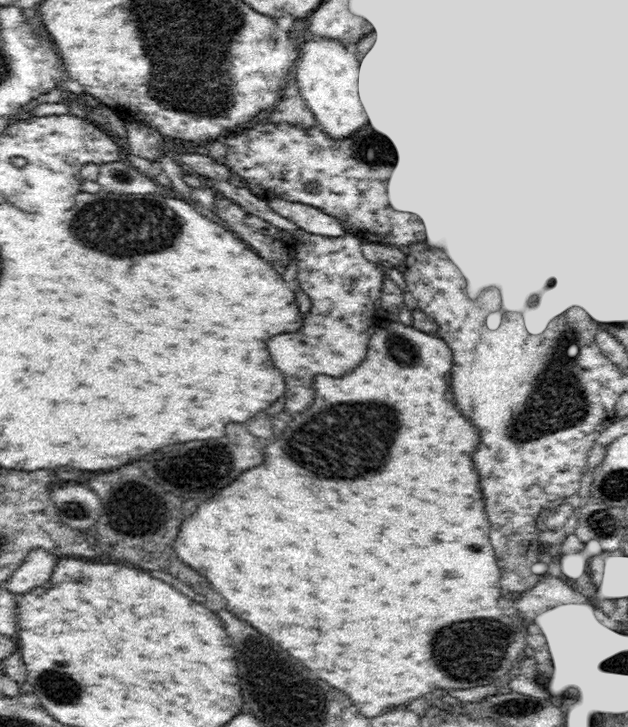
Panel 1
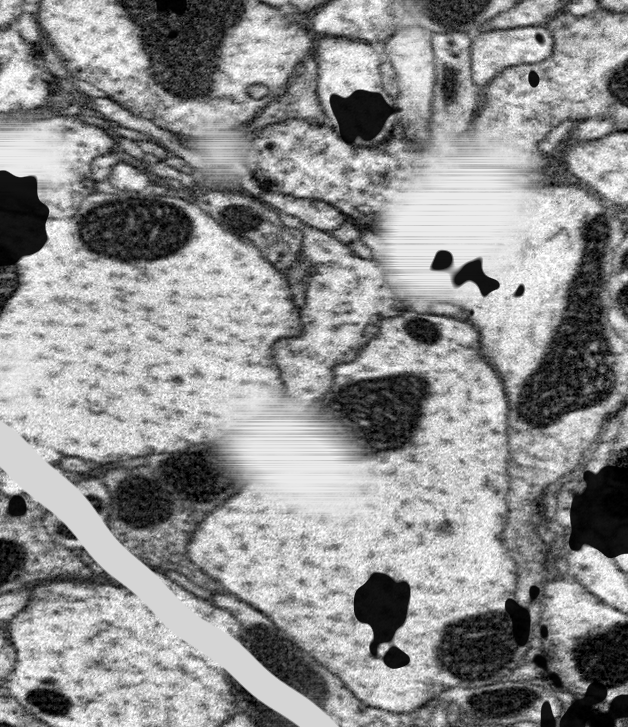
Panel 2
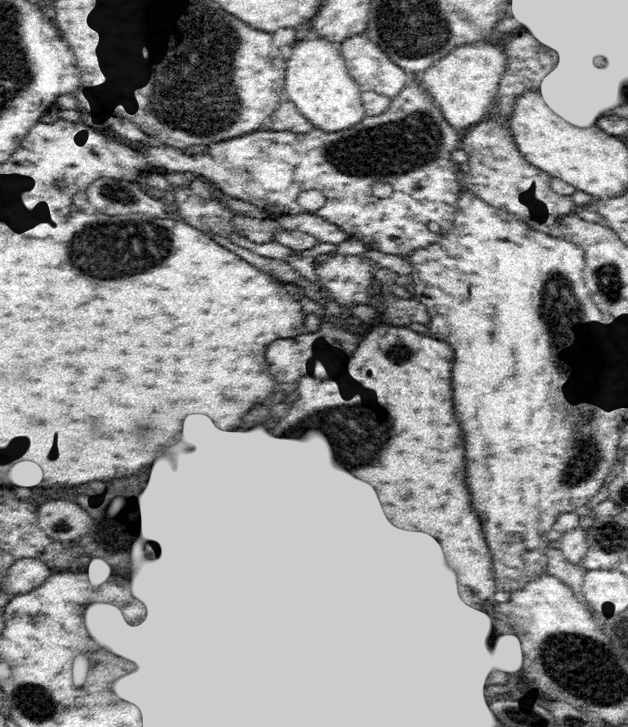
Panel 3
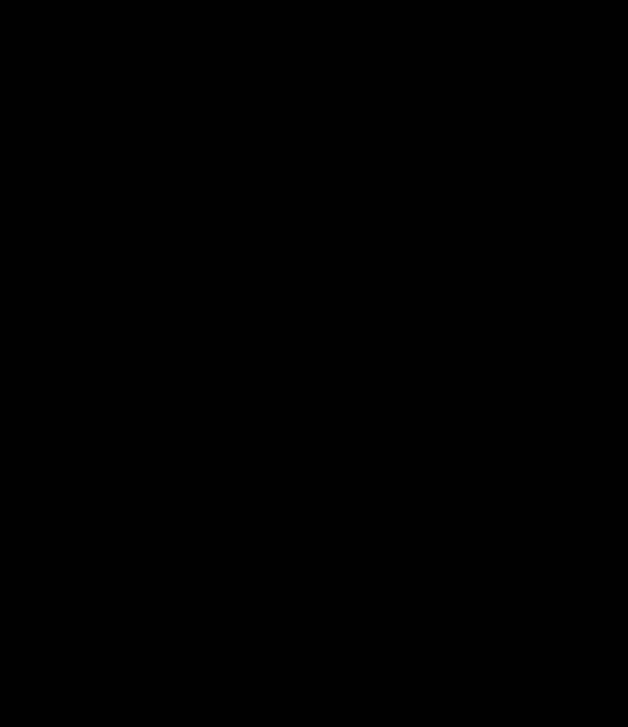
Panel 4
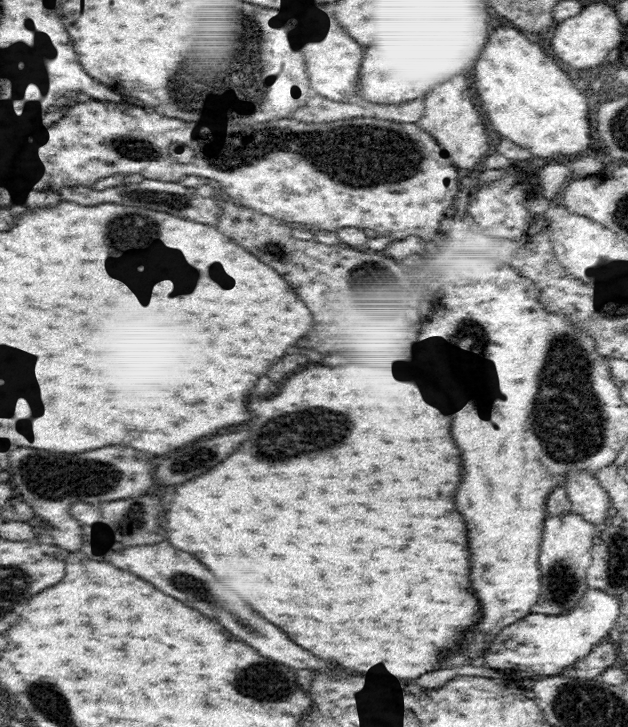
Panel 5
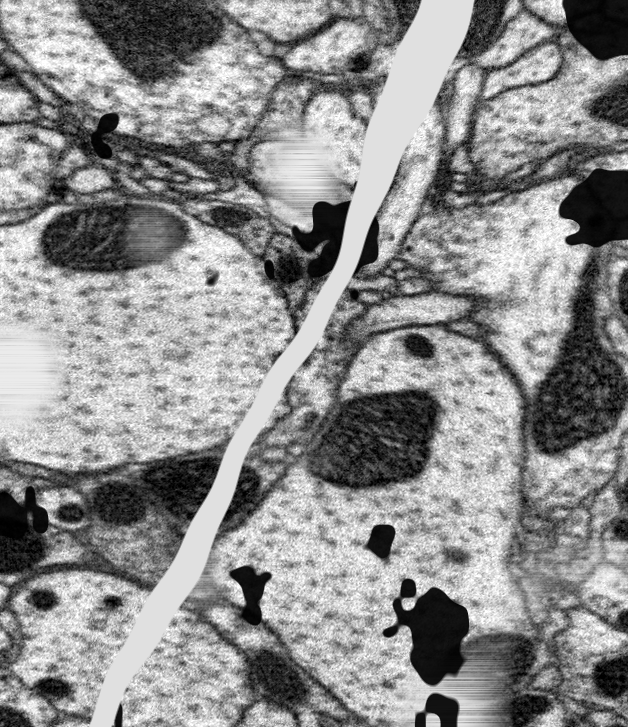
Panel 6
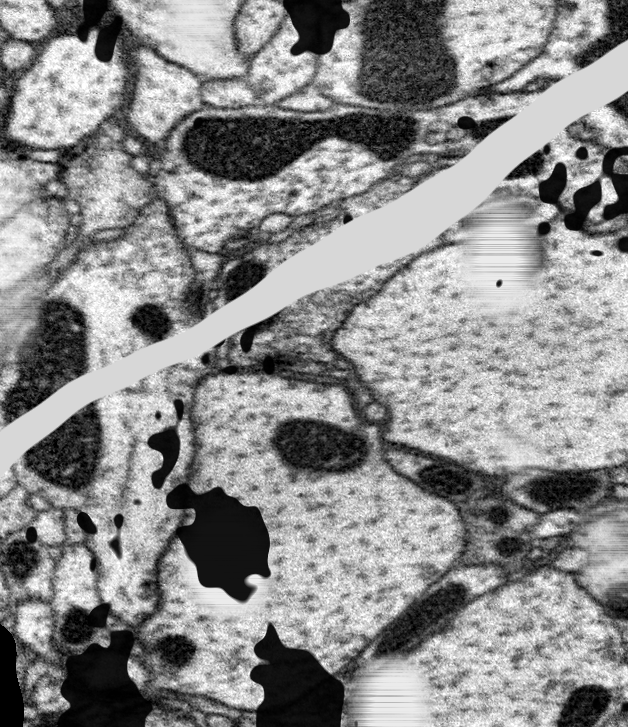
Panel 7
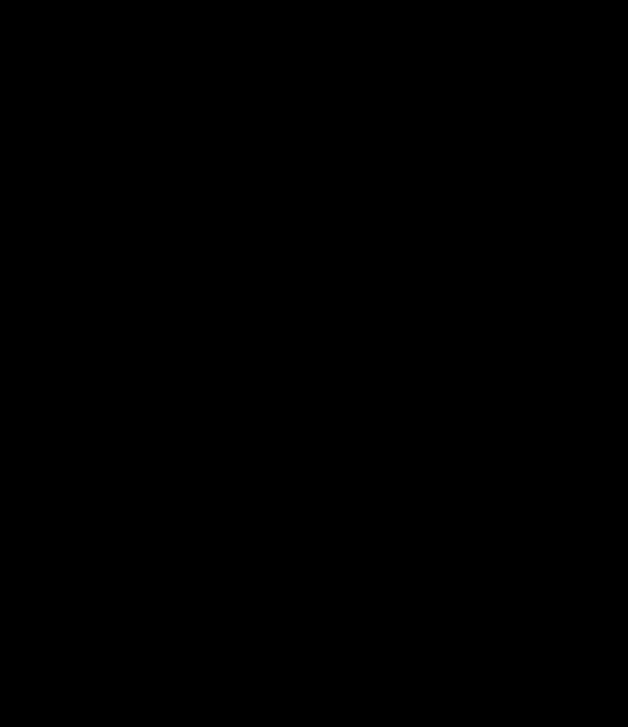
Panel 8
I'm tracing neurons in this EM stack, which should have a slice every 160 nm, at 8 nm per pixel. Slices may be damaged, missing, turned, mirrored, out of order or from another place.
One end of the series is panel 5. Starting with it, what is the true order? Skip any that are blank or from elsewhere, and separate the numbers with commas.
5, 7, 3, 1, 2, 6

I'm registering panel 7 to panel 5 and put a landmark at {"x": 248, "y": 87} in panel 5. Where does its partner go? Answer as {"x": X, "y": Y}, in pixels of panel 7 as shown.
{"x": 371, "y": 74}

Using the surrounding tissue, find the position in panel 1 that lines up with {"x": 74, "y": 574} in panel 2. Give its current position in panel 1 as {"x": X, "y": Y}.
{"x": 84, "y": 556}

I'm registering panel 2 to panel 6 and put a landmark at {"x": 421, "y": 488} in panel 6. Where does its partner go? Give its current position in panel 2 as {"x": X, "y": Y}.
{"x": 418, "y": 462}

